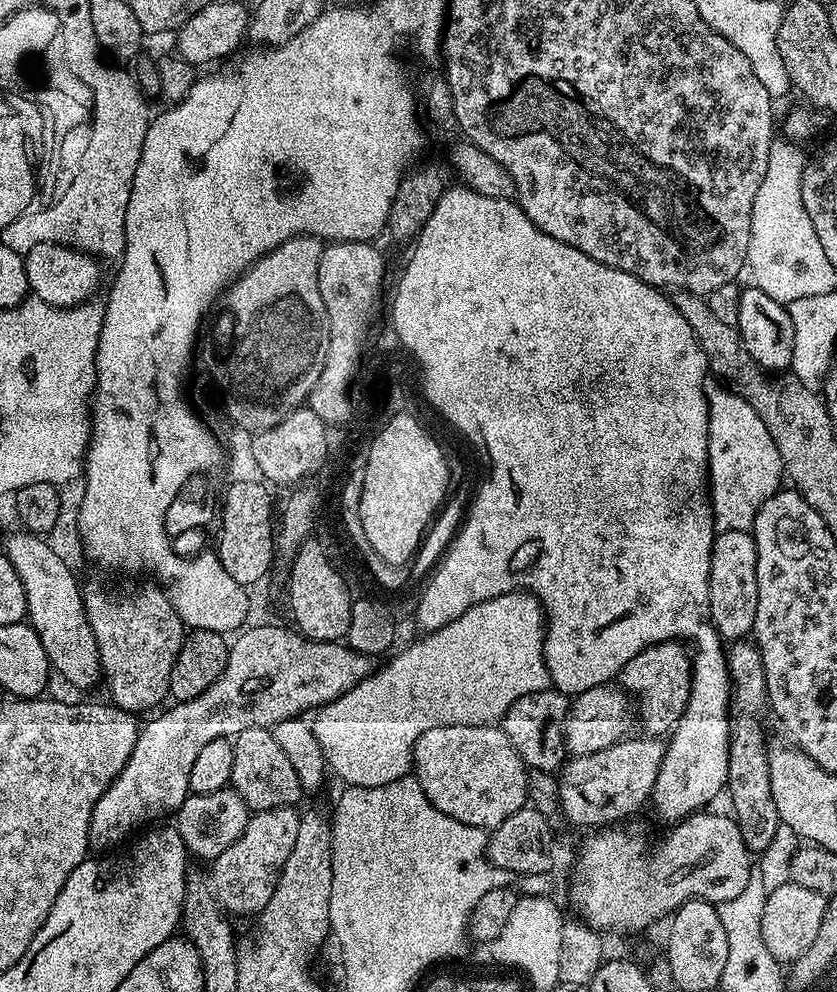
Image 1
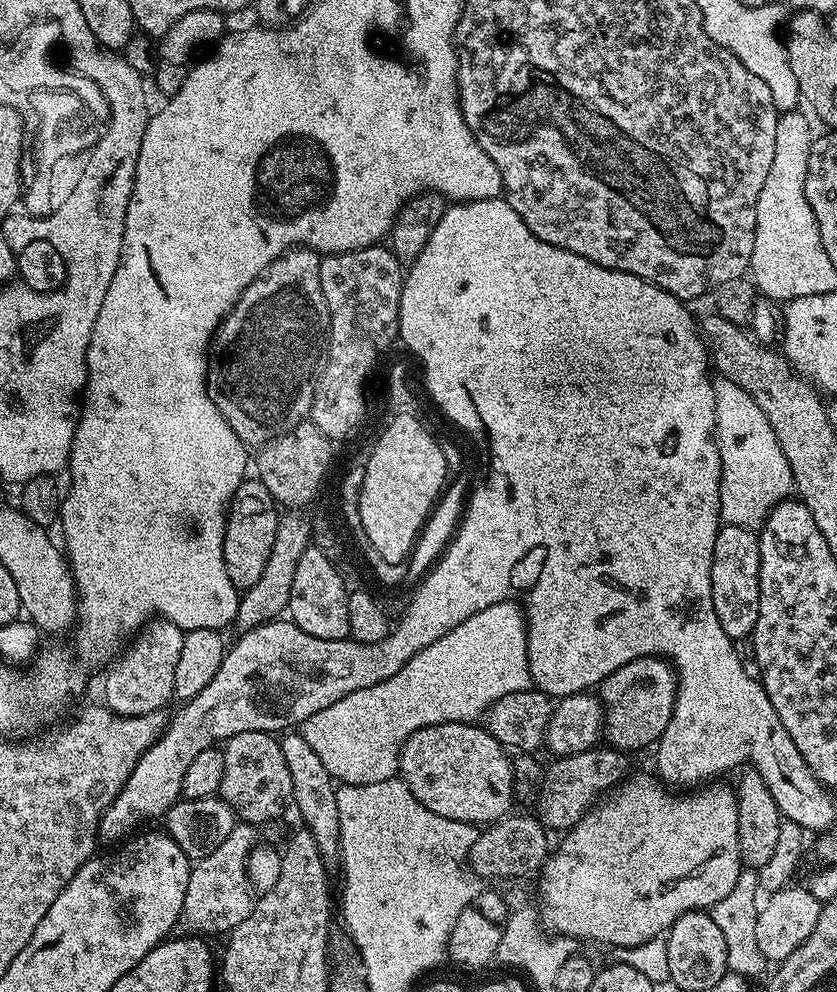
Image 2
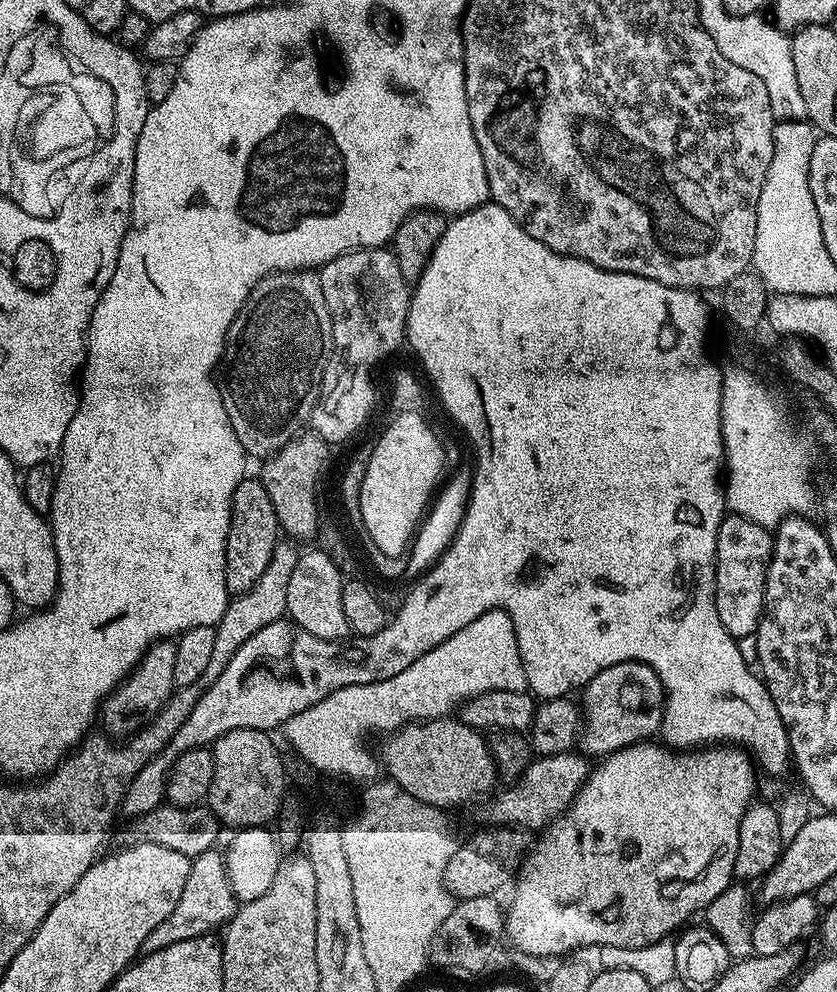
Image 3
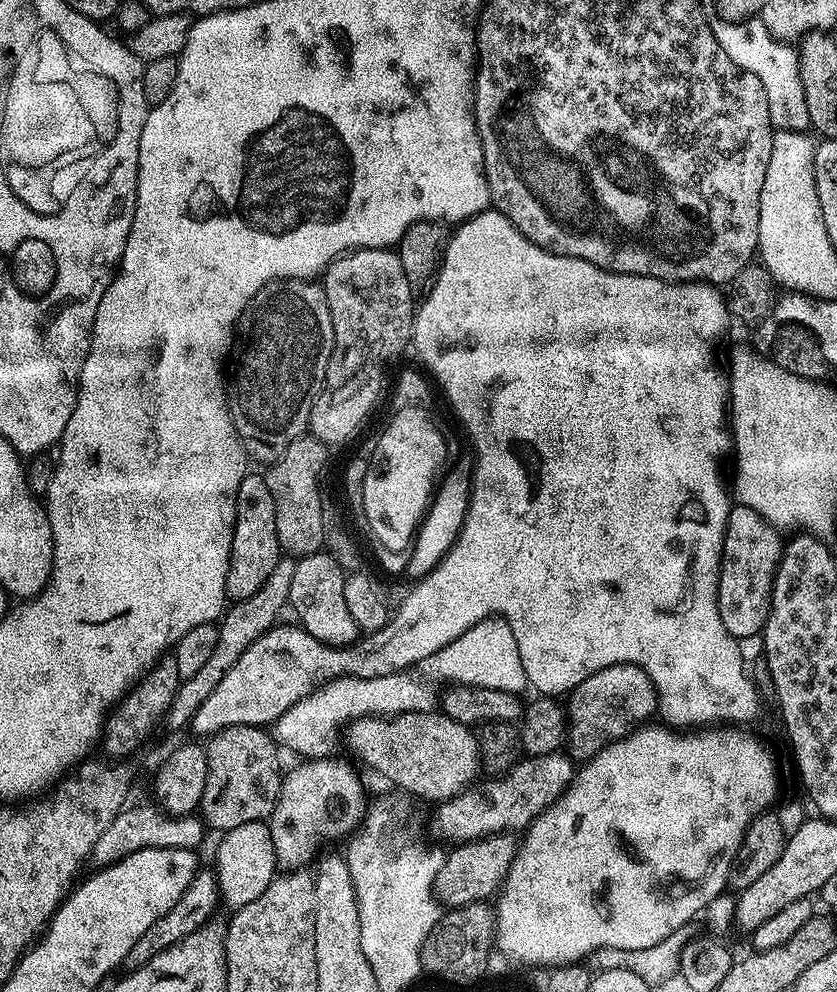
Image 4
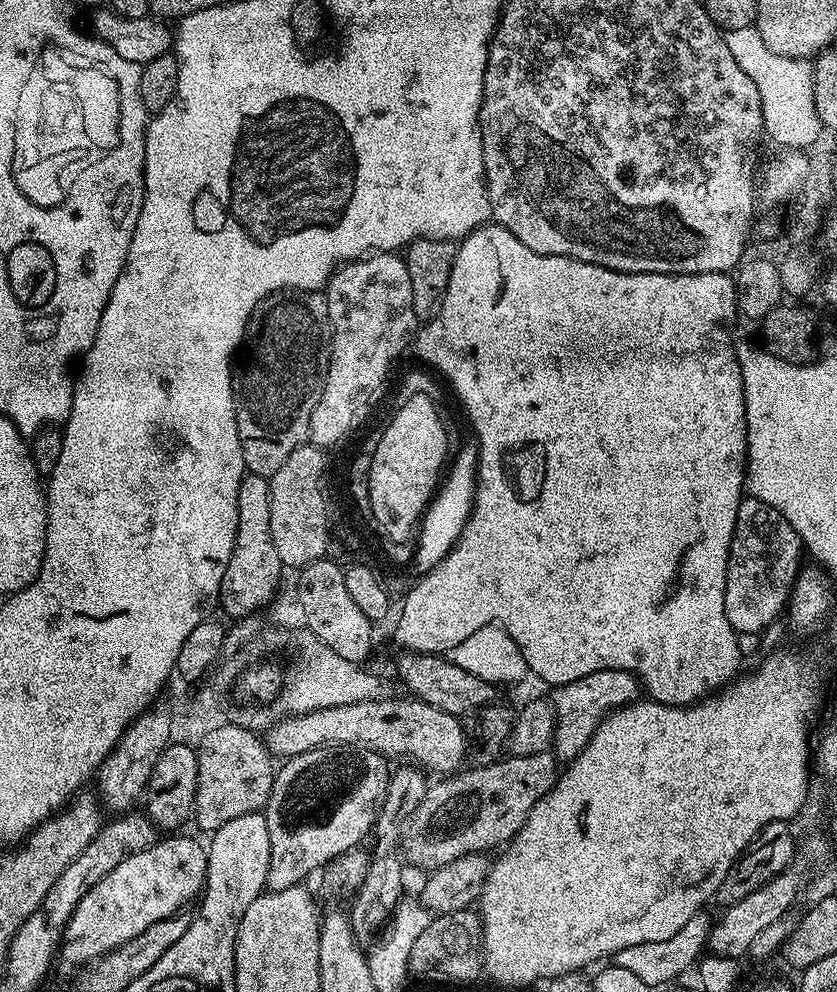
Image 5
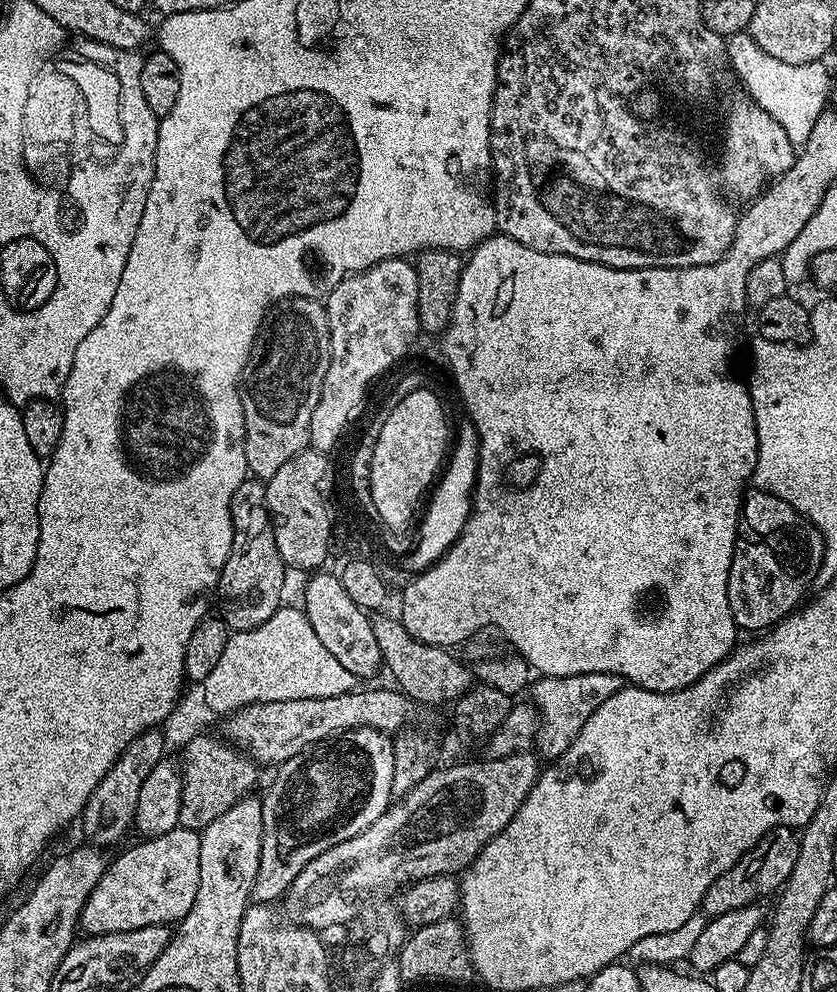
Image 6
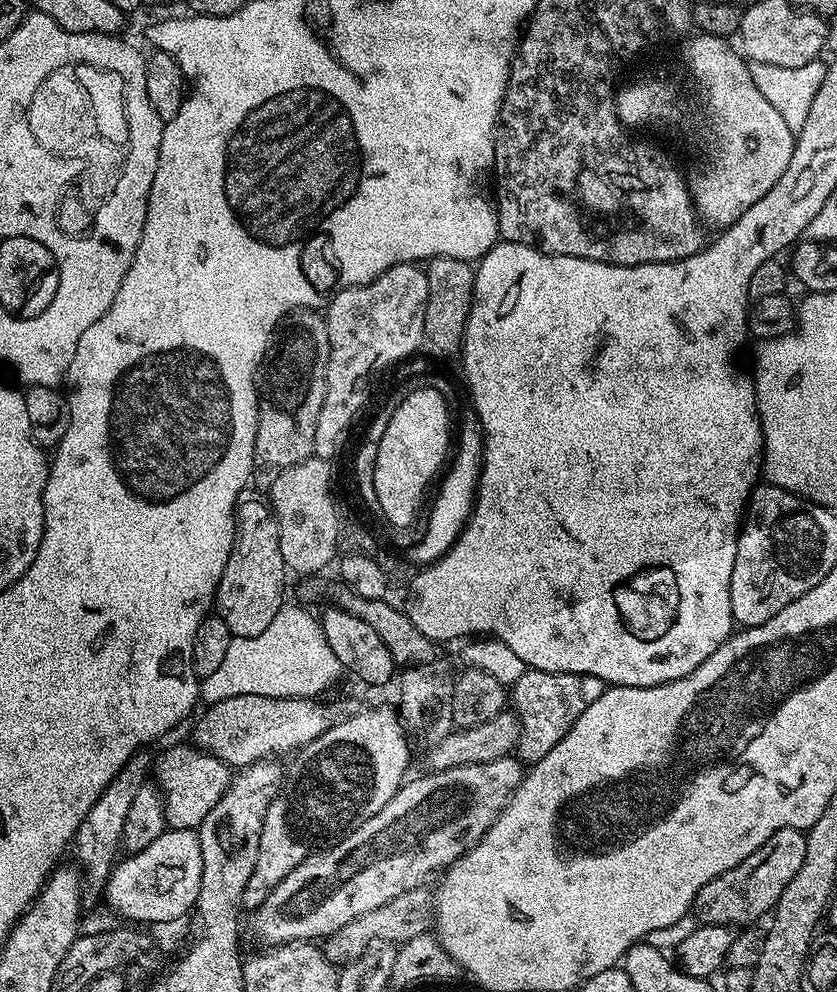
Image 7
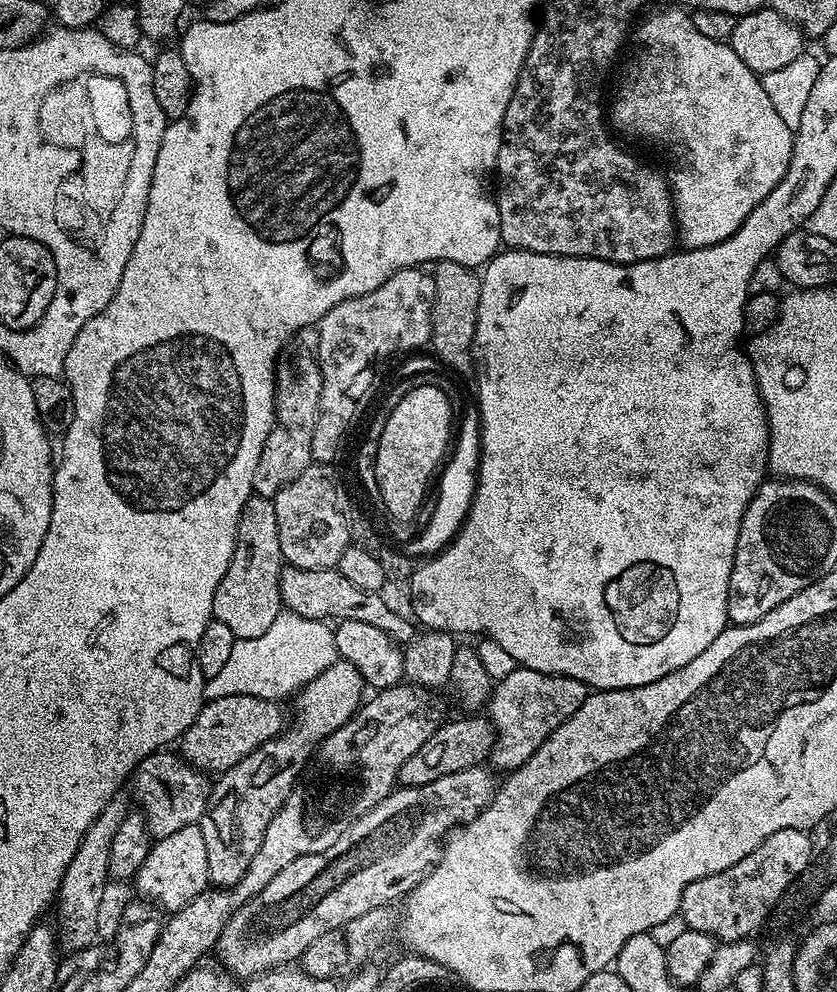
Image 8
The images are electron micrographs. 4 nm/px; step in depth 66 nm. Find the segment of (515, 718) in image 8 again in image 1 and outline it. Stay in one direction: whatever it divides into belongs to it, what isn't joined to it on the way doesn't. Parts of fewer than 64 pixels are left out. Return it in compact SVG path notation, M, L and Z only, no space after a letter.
M667 640L634 654L634 658L622 666L618 684L634 697L638 724L644 727L645 737L667 737L684 717L692 689L692 657L689 649L684 648L687 647L683 643Z

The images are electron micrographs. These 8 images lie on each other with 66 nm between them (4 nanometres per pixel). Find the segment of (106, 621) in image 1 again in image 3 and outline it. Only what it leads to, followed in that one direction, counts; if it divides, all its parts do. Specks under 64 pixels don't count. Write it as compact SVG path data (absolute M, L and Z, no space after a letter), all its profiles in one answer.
M171 639L160 640L149 646L140 663L129 672L124 683L119 684L102 705L102 716L107 735L112 738L127 738L134 732L140 731L162 706L172 697L177 686L174 682L175 643Z

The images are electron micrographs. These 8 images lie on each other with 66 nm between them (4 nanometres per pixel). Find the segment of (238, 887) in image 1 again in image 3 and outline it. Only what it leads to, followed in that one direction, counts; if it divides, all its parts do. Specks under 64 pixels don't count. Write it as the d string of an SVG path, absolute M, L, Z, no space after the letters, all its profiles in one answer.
M212 847L192 860L190 874L186 878L186 887L178 898L178 906L170 910L165 921L154 926L140 947L141 953L166 950L166 946L174 946L174 942L186 942L186 938L198 938L215 933L221 926L227 925L236 913L238 901L230 890L228 875L224 869L224 852L219 847Z

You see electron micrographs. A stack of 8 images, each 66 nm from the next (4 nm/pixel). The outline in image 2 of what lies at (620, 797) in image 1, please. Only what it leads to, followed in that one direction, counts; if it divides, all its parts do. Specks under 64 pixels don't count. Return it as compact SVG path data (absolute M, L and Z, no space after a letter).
M597 746L588 752L553 759L551 761L553 764L550 766L548 764L543 773L543 781L534 800L534 805L536 804L534 812L540 823L548 830L573 828L609 789L625 779L629 771L628 760L627 755L608 746Z

